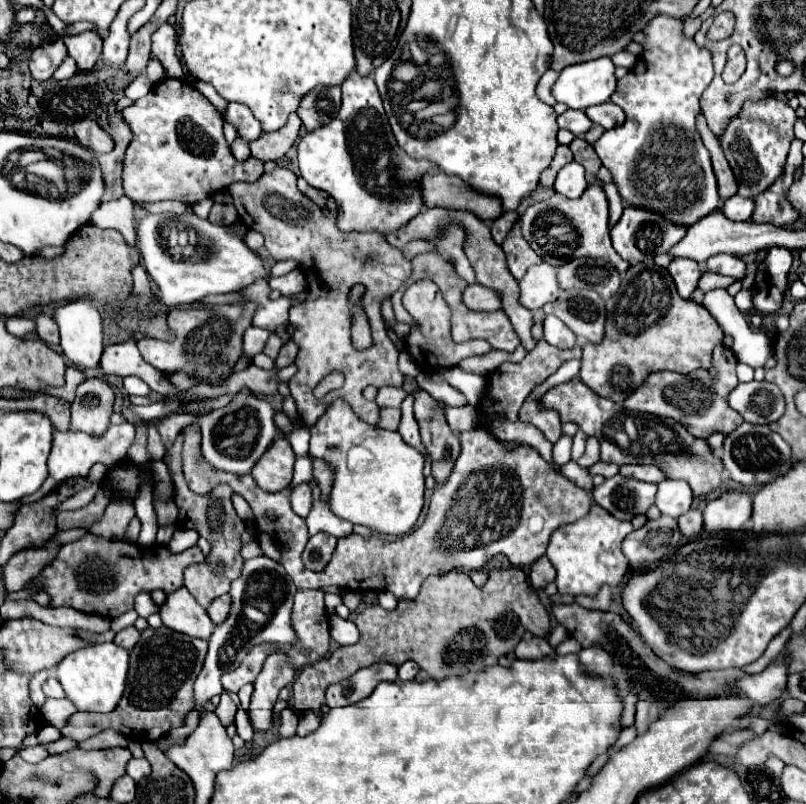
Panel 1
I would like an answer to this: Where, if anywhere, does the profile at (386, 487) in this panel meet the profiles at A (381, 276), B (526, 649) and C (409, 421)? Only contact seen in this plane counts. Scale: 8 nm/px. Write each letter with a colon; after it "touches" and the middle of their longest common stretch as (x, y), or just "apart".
A: touches (352, 410)
B: apart
C: touches (407, 442)

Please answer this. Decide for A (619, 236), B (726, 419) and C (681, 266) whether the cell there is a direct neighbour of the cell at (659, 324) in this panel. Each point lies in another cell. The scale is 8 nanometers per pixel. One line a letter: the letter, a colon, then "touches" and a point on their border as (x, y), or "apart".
A: touches (641, 262)
B: touches (660, 371)
C: touches (675, 285)

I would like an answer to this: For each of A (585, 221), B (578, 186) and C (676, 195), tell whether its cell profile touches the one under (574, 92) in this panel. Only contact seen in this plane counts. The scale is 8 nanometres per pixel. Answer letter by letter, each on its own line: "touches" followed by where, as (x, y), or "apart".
A: apart
B: apart
C: touches (614, 89)

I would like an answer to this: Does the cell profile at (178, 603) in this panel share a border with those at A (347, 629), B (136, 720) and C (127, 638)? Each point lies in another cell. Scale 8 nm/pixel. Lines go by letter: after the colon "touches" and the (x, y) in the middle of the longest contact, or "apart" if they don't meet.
A: apart
B: touches (184, 633)
C: apart

